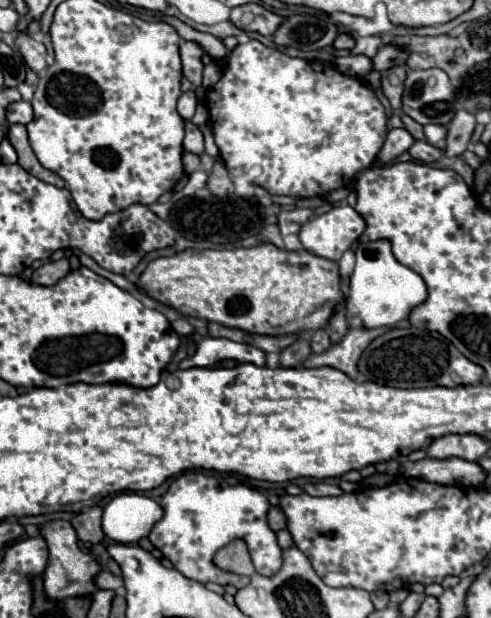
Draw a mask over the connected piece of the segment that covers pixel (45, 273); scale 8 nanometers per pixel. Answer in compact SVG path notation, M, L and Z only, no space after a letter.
M60 259L60 261L54 261L54 263L46 263L42 265L40 269L36 269L32 273L32 285L56 285L56 281L60 281L66 273L70 271L70 265L68 265L68 259Z

